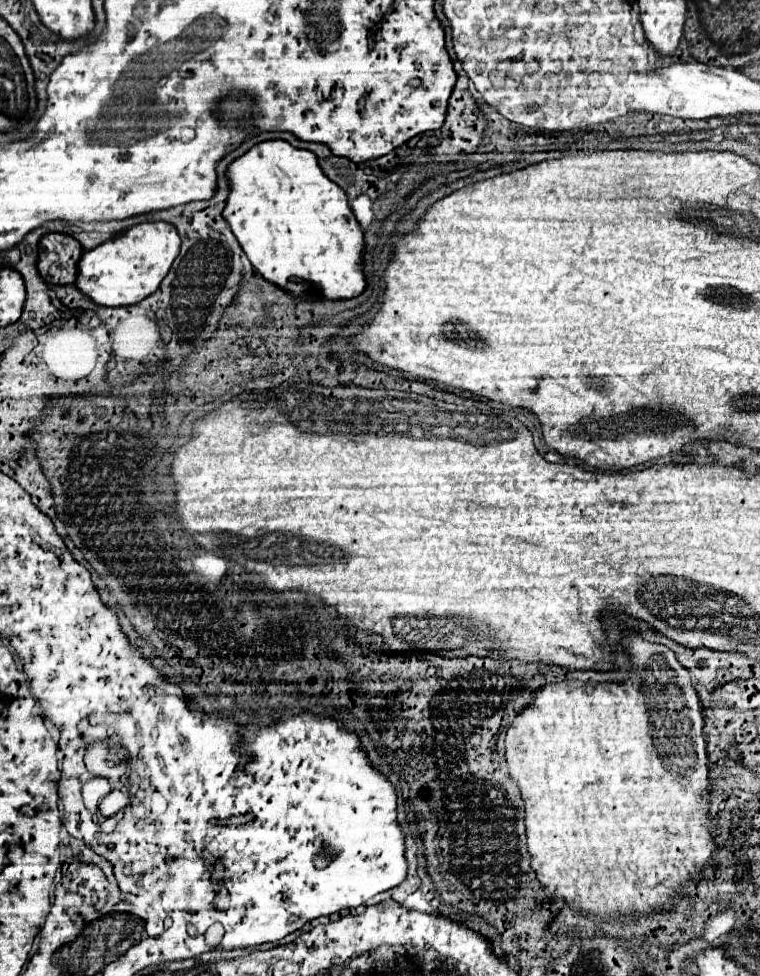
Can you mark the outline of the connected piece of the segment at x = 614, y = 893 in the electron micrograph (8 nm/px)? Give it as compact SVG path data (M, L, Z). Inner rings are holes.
M633 632L623 634L623 644L631 654L633 664L637 658L651 658L647 668L633 668L631 678L625 684L583 684L579 680L563 680L559 684L545 686L537 690L537 698L531 706L527 706L511 724L505 738L507 748L507 764L511 778L519 784L521 798L525 802L525 826L527 826L527 848L531 854L531 868L537 874L537 880L545 888L547 894L563 896L571 906L577 906L581 914L595 916L599 920L611 920L615 916L649 916L653 912L669 910L671 898L677 898L675 886L681 886L681 878L697 878L711 876L713 866L705 866L703 862L711 862L711 854L717 854L713 844L711 826L715 820L709 816L707 798L707 750L703 738L703 710L699 704L699 696L691 684L679 686L679 672L669 666L669 658L675 654L661 646L641 640Z

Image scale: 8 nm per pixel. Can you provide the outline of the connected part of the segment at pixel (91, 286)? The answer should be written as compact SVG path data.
M143 222L81 254L75 286L99 306L131 306L151 296L167 276L181 248L177 230L167 222Z

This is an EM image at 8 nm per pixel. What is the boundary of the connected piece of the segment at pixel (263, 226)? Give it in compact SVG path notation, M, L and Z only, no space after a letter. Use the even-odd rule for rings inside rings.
M283 140L261 142L245 156L237 158L227 174L231 192L223 214L257 274L289 292L293 298L307 298L313 294L327 300L349 300L363 294L367 288L363 274L363 230L349 208L349 198L345 198L339 186L333 186L333 182L325 178L313 152L297 150Z

